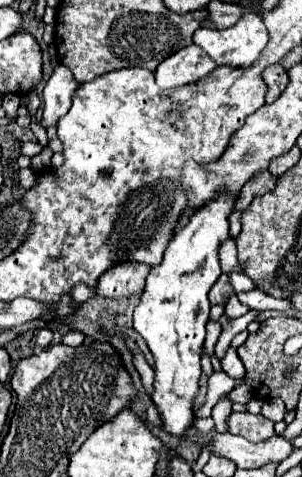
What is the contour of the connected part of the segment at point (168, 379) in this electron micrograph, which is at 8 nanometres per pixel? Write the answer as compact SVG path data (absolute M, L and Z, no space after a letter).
M225 196L199 208L187 226L169 242L163 260L151 268L145 280L141 302L133 312L133 328L145 338L155 356L153 402L163 416L163 430L183 438L193 422L193 398L199 390L201 346L209 320L207 292L221 274L219 244L229 236L229 214L237 198Z

